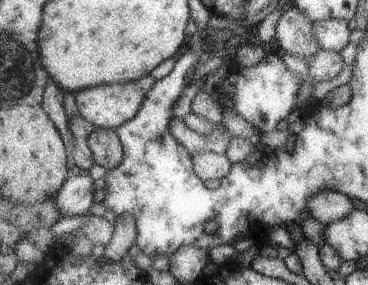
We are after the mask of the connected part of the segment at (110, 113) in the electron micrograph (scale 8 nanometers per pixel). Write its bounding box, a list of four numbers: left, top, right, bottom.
[78,74,158,130]

